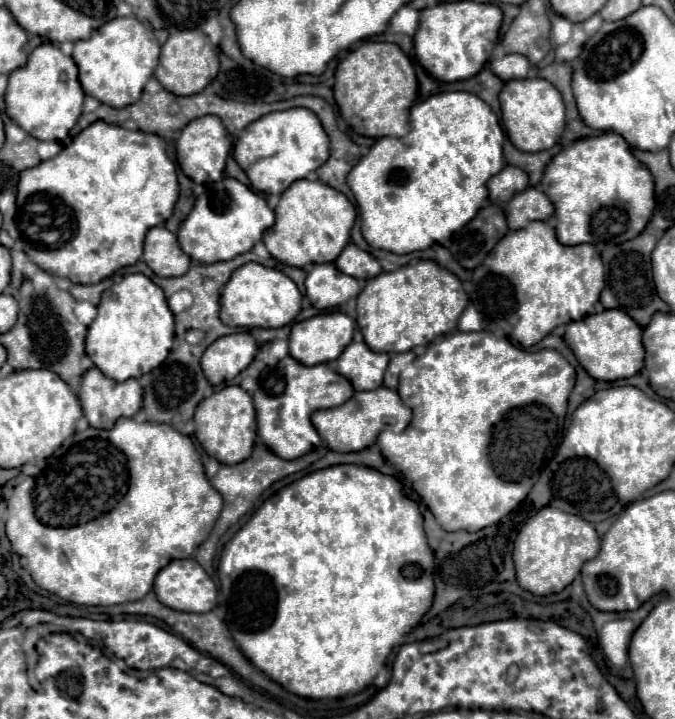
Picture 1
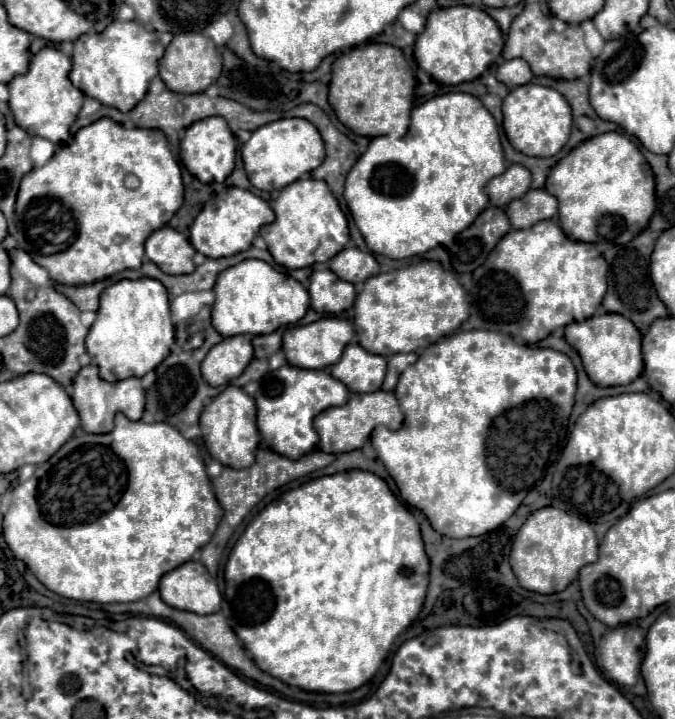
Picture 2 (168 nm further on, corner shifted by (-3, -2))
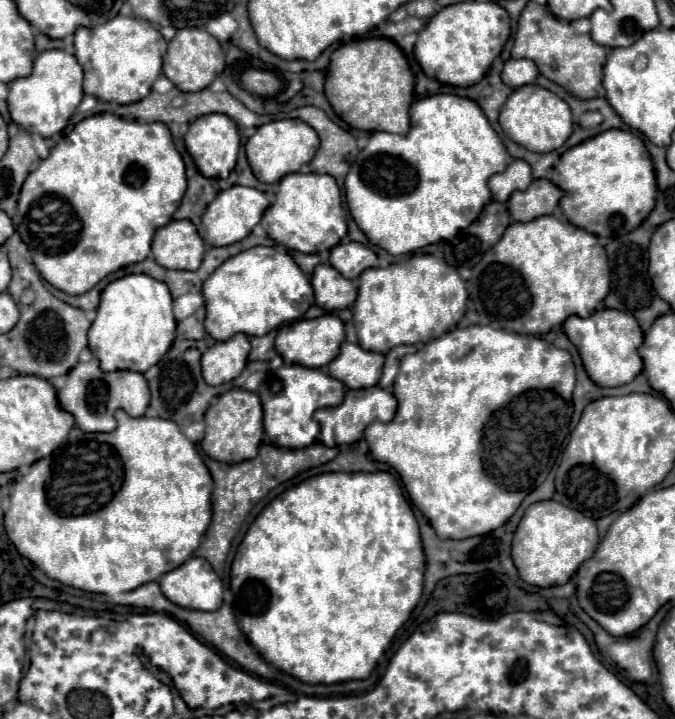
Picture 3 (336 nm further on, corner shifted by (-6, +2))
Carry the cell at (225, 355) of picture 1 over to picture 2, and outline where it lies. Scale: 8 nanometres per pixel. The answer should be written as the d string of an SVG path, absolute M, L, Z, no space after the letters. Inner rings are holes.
M233 335L211 347L201 363L201 373L205 381L213 387L227 385L231 379L239 377L249 361L253 359L253 345L249 335Z

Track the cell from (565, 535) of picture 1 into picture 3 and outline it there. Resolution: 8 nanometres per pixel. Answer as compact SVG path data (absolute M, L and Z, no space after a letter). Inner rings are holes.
M538 501L524 511L512 541L512 559L522 581L536 587L564 585L582 561L590 559L598 545L598 529L590 517L556 501Z

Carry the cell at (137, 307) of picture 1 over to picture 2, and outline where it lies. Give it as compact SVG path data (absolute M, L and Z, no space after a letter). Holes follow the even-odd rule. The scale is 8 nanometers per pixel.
M141 277L135 281L121 279L113 285L109 285L101 293L101 305L97 309L97 319L89 329L85 345L87 345L87 353L93 359L93 365L99 367L101 379L115 383L115 381L121 381L127 377L143 377L145 373L153 371L153 367L157 367L157 363L161 363L161 359L165 359L169 355L173 341L175 341L175 327L171 321L167 291L161 285L161 281Z

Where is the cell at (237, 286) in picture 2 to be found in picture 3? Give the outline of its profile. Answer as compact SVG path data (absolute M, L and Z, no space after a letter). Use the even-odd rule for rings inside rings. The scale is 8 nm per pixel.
M250 247L226 259L204 283L206 305L204 327L216 341L228 341L236 333L248 337L266 335L286 321L300 319L314 303L310 279L294 263L292 255L280 247Z

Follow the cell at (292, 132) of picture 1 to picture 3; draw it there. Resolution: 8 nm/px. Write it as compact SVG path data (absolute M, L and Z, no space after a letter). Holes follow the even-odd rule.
M282 119L282 121L266 123L256 129L256 133L246 141L246 157L258 181L278 183L284 175L296 173L304 163L310 163L318 145L320 139L308 123L300 119Z

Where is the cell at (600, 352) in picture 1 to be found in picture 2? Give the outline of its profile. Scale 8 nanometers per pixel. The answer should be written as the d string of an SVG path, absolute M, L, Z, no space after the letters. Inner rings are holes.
M605 313L599 317L589 317L583 323L569 323L565 327L565 339L583 359L585 371L595 385L615 387L629 385L643 371L643 355L641 355L641 333L637 327L617 313Z

